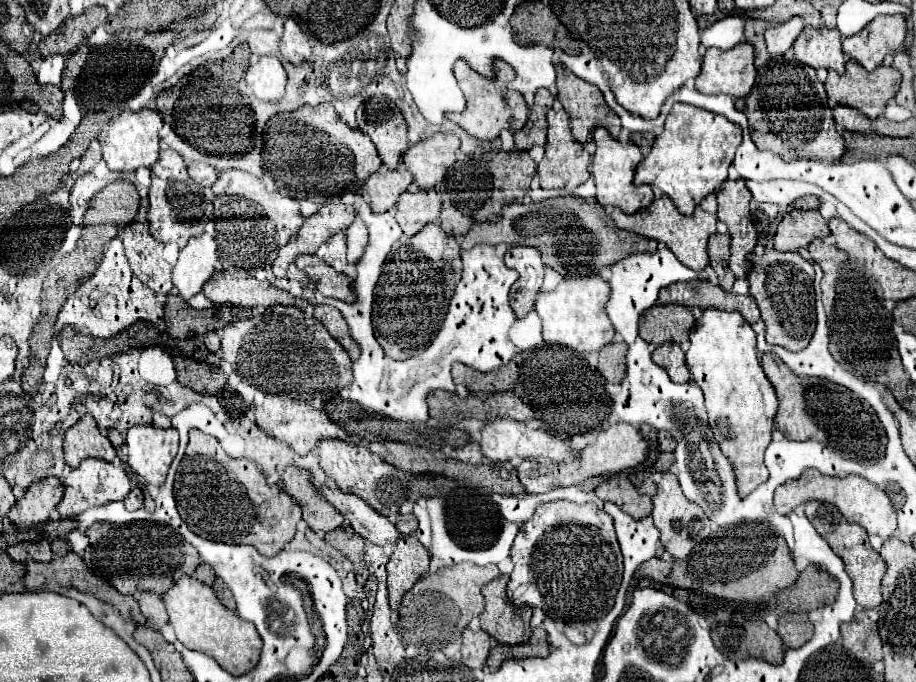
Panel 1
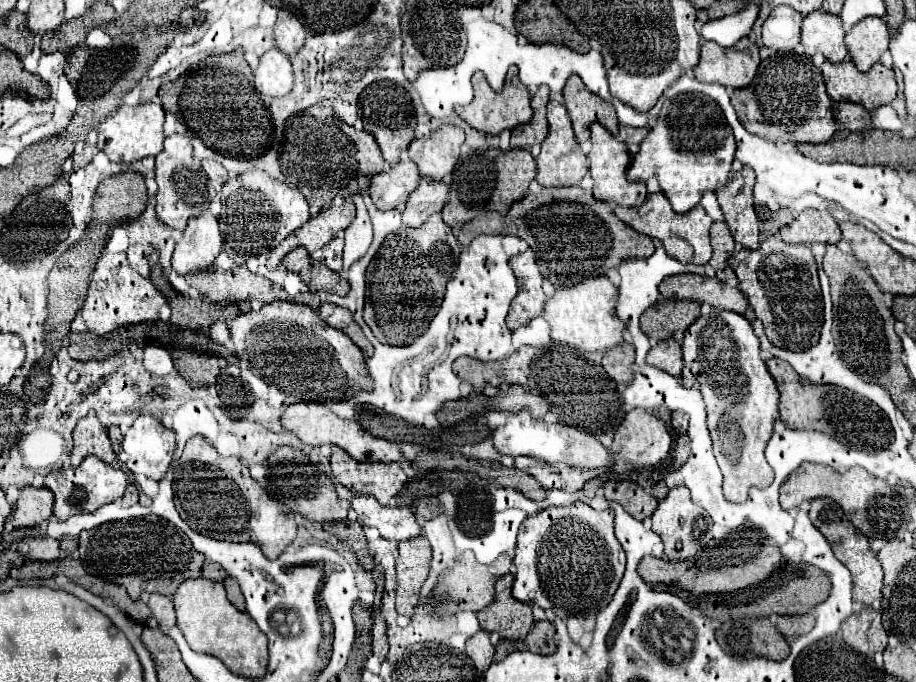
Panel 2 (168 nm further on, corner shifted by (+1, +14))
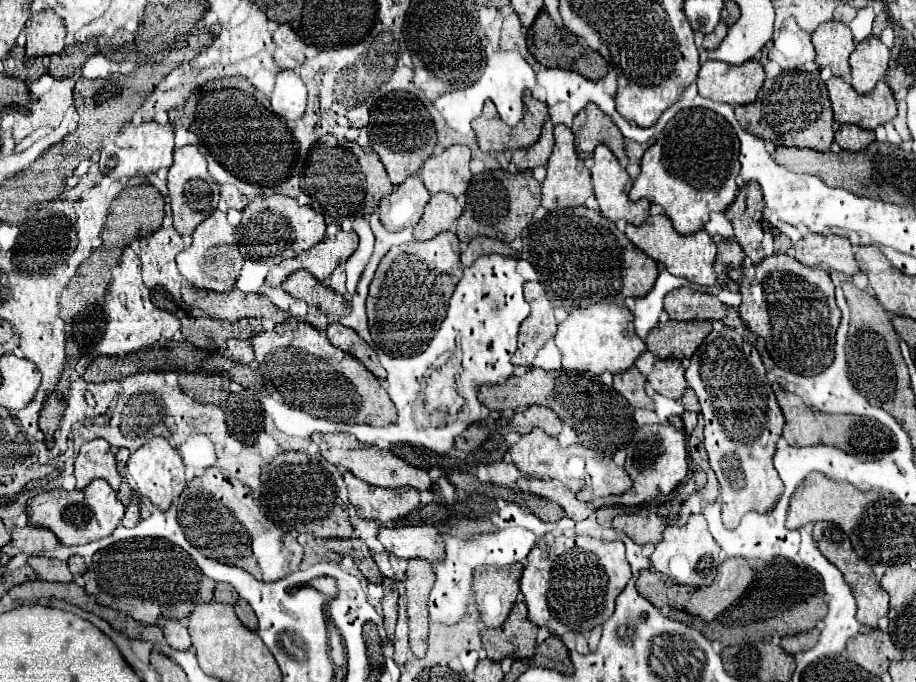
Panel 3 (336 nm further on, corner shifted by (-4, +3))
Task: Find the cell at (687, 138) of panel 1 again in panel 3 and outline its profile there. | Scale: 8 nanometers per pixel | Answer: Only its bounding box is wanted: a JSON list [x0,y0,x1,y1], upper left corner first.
[629,108,739,236]

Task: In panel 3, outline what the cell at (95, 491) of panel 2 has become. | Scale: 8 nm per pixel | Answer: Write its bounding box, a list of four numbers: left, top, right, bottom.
[25,480,125,546]

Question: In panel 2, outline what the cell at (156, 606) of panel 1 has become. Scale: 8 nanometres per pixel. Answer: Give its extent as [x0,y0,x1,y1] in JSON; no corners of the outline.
[148,593,176,627]

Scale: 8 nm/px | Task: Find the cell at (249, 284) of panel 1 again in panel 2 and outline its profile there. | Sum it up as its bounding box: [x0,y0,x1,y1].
[186,267,274,303]

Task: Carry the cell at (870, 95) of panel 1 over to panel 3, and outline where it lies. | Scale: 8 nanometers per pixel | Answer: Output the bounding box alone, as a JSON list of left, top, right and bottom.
[827,78,897,130]

